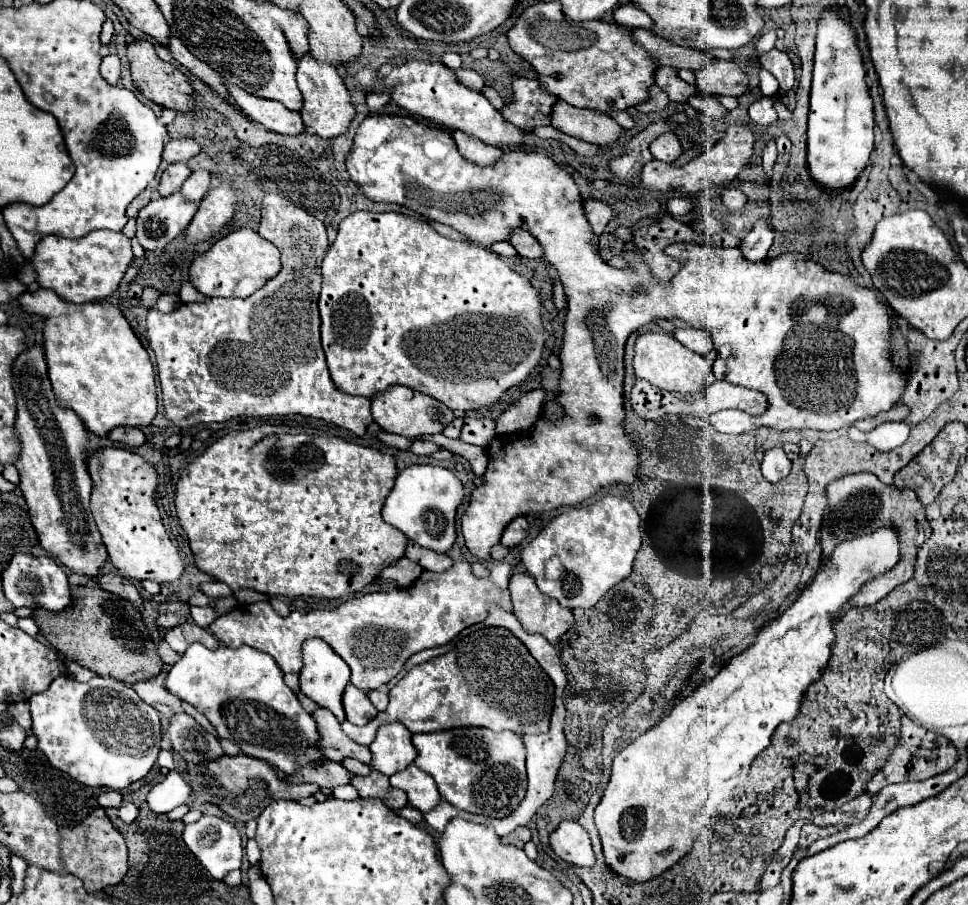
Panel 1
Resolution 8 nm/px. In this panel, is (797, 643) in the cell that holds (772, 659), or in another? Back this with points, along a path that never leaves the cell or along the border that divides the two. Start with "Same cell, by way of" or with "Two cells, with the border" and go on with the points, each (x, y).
Same cell, by way of (784, 654)

